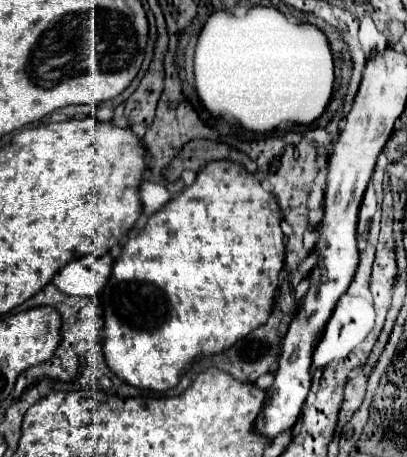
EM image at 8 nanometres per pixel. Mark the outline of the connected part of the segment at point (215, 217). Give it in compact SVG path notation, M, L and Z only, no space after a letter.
M212 161L204 169L200 169L194 185L184 187L184 191L178 197L170 199L160 211L150 215L146 219L144 229L136 237L130 237L126 241L126 245L122 247L118 259L114 259L112 275L110 275L106 287L102 289L102 293L98 295L98 307L104 317L102 351L104 351L108 369L118 379L122 379L124 383L128 383L132 387L154 391L154 393L164 393L178 385L184 369L196 357L208 357L214 353L222 353L224 349L230 349L236 341L244 339L252 329L264 325L264 321L268 319L268 313L272 309L272 297L278 287L278 275L284 267L284 241L282 241L280 219L282 219L282 215L278 213L278 203L274 201L272 193L264 191L260 187L260 181L256 181L254 175L250 175L242 165L230 163L230 161Z

